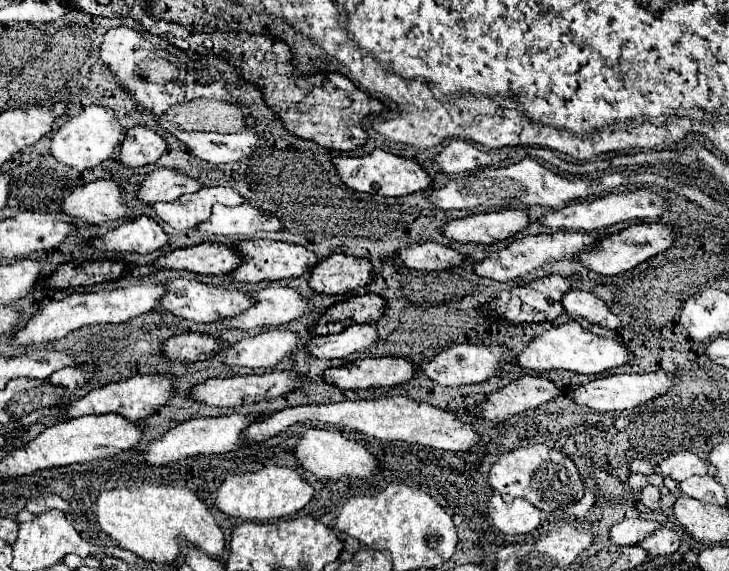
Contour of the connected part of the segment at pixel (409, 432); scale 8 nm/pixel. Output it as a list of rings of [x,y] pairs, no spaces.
[[[387,396],[379,400],[353,400],[353,402],[335,402],[335,404],[313,404],[313,406],[295,406],[295,408],[285,408],[279,412],[269,414],[261,422],[249,426],[245,430],[245,438],[249,444],[263,442],[279,432],[285,432],[293,424],[335,424],[335,426],[345,426],[349,430],[363,432],[367,436],[379,438],[379,440],[403,440],[411,444],[423,444],[429,448],[439,448],[439,450],[469,450],[473,448],[481,434],[473,428],[473,424],[467,424],[459,418],[457,412],[449,412],[443,408],[437,408],[433,404],[425,402],[415,402],[405,396]]]

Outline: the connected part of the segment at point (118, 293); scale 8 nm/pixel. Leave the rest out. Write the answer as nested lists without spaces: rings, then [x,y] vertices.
[[[157,282],[157,284],[137,284],[137,286],[125,286],[117,290],[99,290],[99,292],[73,292],[65,296],[59,302],[49,302],[39,314],[35,314],[23,330],[19,330],[13,338],[15,344],[33,344],[33,342],[53,342],[69,334],[71,330],[77,330],[81,326],[89,324],[119,324],[135,318],[137,314],[151,312],[157,308],[157,302],[165,296],[167,292],[167,282]]]

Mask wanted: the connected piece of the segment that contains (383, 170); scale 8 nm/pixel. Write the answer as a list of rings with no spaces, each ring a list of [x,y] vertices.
[[[379,148],[365,154],[365,156],[359,156],[359,158],[355,158],[355,156],[337,156],[333,160],[333,164],[337,166],[339,176],[343,178],[343,182],[347,186],[351,186],[353,190],[359,190],[359,192],[367,192],[367,194],[407,196],[407,194],[413,194],[413,192],[425,192],[433,184],[433,180],[419,166],[417,160],[401,158],[401,156],[395,156],[395,154],[379,150]]]

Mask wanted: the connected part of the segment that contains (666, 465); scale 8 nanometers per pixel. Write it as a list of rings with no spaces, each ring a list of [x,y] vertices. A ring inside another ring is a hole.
[[[683,450],[683,452],[675,452],[667,458],[663,458],[657,466],[657,472],[661,476],[669,476],[675,482],[681,480],[689,480],[689,476],[703,476],[707,474],[707,462],[703,458],[699,458],[695,452],[691,450]]]

